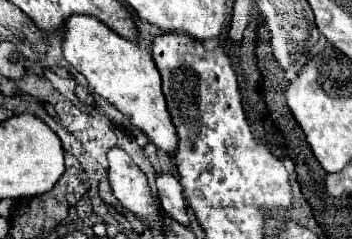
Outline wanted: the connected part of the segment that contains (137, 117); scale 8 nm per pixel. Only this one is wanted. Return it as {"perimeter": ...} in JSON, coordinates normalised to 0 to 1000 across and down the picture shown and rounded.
{"perimeter":[[[196,67],[173,117],[173,151],[185,251],[247,326],[259,377],[349,469],[372,519],[406,544],[446,619],[474,644],[491,636],[503,611],[503,569],[491,510],[480,502],[469,402],[457,385],[457,310],[440,285],[429,218],[395,176],[327,142],[264,67]]]}

